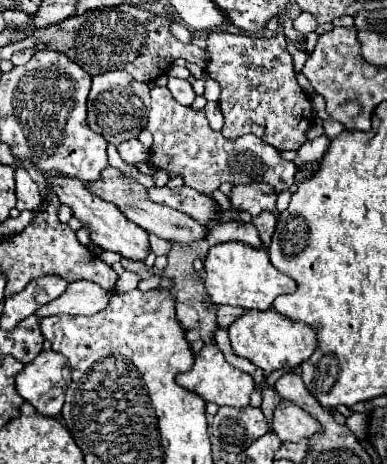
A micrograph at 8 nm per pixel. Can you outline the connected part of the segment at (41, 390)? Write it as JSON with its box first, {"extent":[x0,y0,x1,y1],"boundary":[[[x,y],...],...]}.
{"extent":[16,350,66,418],"boundary":[[[42,350],[38,358],[26,364],[16,376],[18,394],[40,414],[56,418],[64,404],[66,358],[52,350]]]}

